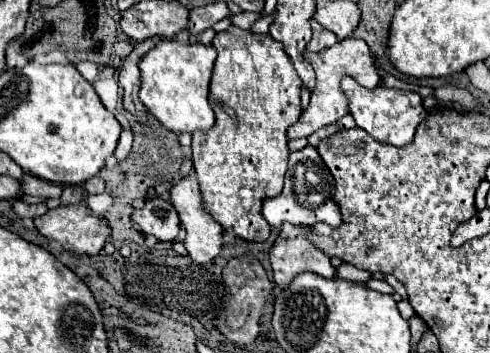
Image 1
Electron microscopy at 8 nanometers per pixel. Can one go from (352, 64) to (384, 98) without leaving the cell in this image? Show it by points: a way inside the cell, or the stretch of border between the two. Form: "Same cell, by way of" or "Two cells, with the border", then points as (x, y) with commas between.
Two cells, with the border (348, 112), (348, 99), (340, 88), (340, 82), (343, 77), (352, 77), (359, 85), (369, 89), (375, 89), (375, 87), (382, 84)

